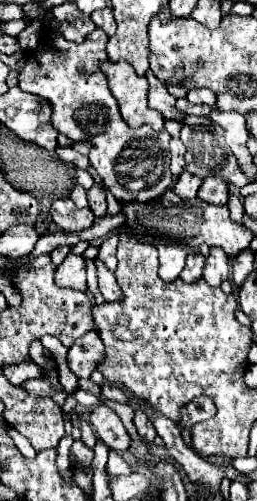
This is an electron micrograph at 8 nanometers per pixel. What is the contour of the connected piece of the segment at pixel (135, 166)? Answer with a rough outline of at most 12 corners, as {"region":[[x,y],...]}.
{"region":[[48,30],[18,88],[50,102],[52,126],[94,144],[118,202],[172,184],[170,134],[122,122],[100,64],[82,44]]}

